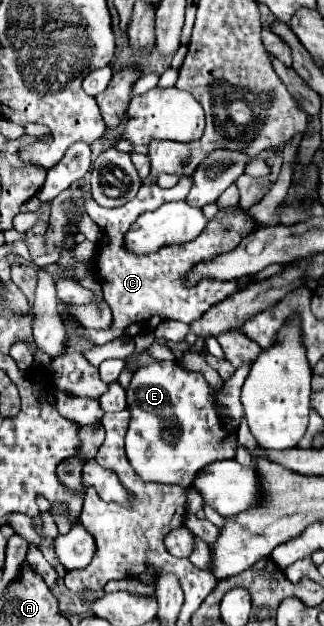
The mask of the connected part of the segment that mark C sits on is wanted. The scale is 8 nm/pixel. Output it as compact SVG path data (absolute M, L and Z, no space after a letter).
M190 176L180 178L180 182L168 190L162 190L156 184L152 184L152 186L142 184L134 200L130 200L122 208L112 208L112 210L100 208L92 200L90 194L84 194L84 200L86 200L84 208L102 230L102 240L98 246L98 280L102 284L104 298L110 304L110 310L114 316L112 326L108 330L84 330L82 332L94 344L100 346L100 344L106 344L120 336L136 336L136 334L142 334L148 330L154 332L162 320L180 320L180 322L190 324L190 322L198 320L212 304L224 300L234 290L246 286L246 282L250 280L250 278L240 278L240 280L232 280L232 282L202 280L196 288L182 286L182 278L184 278L186 270L190 270L200 260L214 258L220 252L234 250L240 244L240 240L248 232L252 232L252 226L256 222L248 214L242 214L242 212L234 212L224 220L212 220L208 224L208 228L204 228L204 232L200 232L200 236L194 242L164 246L164 248L160 248L160 252L148 254L148 256L134 256L134 254L126 252L124 234L128 232L130 224L144 210L154 210L156 204L184 200L190 190L190 184L192 184Z

